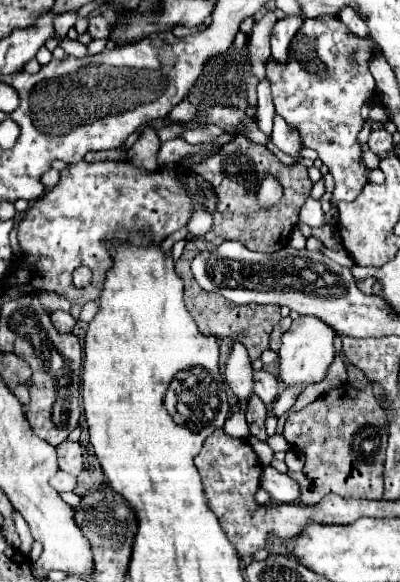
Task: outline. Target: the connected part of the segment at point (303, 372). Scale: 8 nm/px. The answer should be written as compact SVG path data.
M314 316L296 318L282 336L280 362L278 362L280 380L288 386L292 386L296 382L306 382L306 384L320 382L326 376L326 370L334 360L334 338L336 338L336 332L326 322L322 322Z

